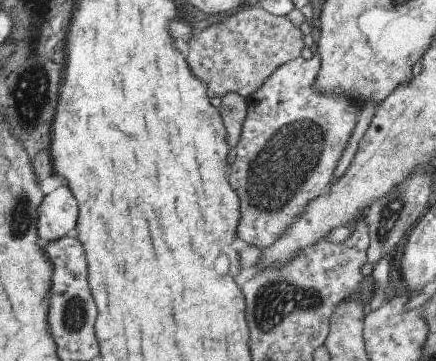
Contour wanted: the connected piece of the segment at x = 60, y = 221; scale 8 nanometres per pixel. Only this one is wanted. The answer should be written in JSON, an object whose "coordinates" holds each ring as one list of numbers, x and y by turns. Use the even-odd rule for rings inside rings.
{"coordinates":[[66,185,43,197,38,209,37,230,42,245,56,241,76,227,78,201]]}

